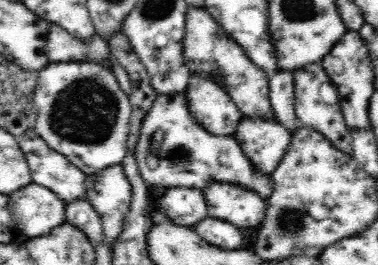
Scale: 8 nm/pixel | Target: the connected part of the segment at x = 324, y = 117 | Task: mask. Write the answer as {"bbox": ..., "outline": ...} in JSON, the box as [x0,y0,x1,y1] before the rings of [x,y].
{"bbox":[293,63,352,155],"outline":[[[312,63],[312,65],[306,65],[304,69],[294,70],[293,76],[294,81],[296,81],[296,83],[294,83],[294,109],[298,123],[302,126],[308,126],[315,129],[318,133],[326,136],[330,142],[338,148],[338,150],[345,154],[352,155],[352,136],[350,135],[348,126],[346,126],[346,122],[344,122],[344,116],[342,115],[342,111],[340,111],[338,101],[334,101],[334,103],[326,103],[326,101],[322,99],[322,91],[320,91],[320,87],[322,87],[324,83],[330,83],[330,79],[328,79],[328,75],[324,73],[324,69],[322,69],[320,65]]]}

